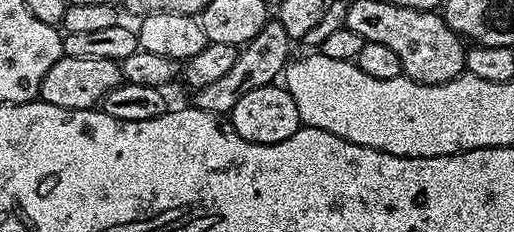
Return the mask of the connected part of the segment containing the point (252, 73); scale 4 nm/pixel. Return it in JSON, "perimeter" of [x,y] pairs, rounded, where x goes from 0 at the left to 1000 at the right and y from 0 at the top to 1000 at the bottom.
{"perimeter":[[[537,82],[519,86],[519,99],[490,168],[473,190],[465,216],[459,276],[444,297],[444,315],[407,366],[383,379],[375,397],[375,427],[370,427],[372,457],[389,466],[397,483],[412,483],[414,496],[434,500],[446,491],[459,440],[490,384],[527,371],[551,319],[556,276],[562,267],[564,203],[568,177],[553,138],[553,116]]]}

